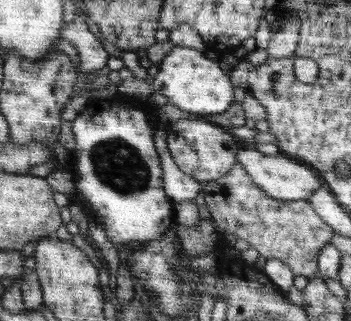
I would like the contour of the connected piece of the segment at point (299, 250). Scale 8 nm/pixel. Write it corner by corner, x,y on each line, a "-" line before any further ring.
238,162
224,176
207,182
205,190
207,191
205,206
220,232
228,231
236,234
238,238
243,238
265,259
277,259
288,265
295,276
309,278
318,272
318,259
322,248
326,246
326,242
330,244
334,230
320,217
310,202
307,200
283,201
268,195
260,184
252,180
247,169

